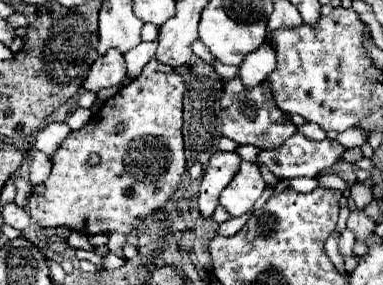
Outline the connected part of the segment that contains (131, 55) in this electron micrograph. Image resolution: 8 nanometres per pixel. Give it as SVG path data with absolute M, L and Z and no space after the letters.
M157 41L153 43L141 43L139 47L133 47L127 55L125 55L125 63L127 63L127 77L119 83L119 87L127 85L131 79L135 79L141 69L147 65L147 61L155 55L155 49L157 49Z

